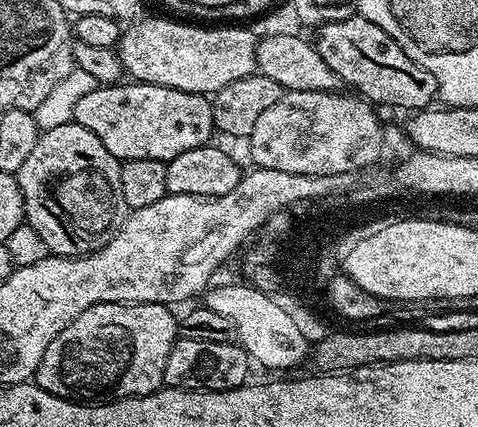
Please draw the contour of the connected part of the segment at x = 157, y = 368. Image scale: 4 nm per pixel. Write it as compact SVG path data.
M99 304L82 310L42 354L34 383L63 400L107 402L125 400L128 396L149 396L165 387L166 358L178 339L178 320L167 304Z

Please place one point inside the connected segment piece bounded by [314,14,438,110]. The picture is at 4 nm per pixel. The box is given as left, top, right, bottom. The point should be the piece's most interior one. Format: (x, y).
(362, 55)

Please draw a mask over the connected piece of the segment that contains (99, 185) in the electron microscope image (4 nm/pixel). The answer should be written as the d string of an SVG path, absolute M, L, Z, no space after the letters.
M73 122L66 126L54 126L54 130L41 131L38 142L34 142L34 150L26 157L26 162L22 162L22 166L14 175L18 186L22 190L25 221L30 226L34 226L34 230L38 230L42 242L46 242L51 255L87 256L89 252L96 252L99 248L110 242L110 238L116 233L116 229L122 223L122 209L124 208L122 182L120 181L120 165L121 161L116 160L114 154L110 154L110 150L106 150L106 146L102 146L102 142L98 142L98 138L94 138L94 134L90 134L90 130L86 130L86 126Z

